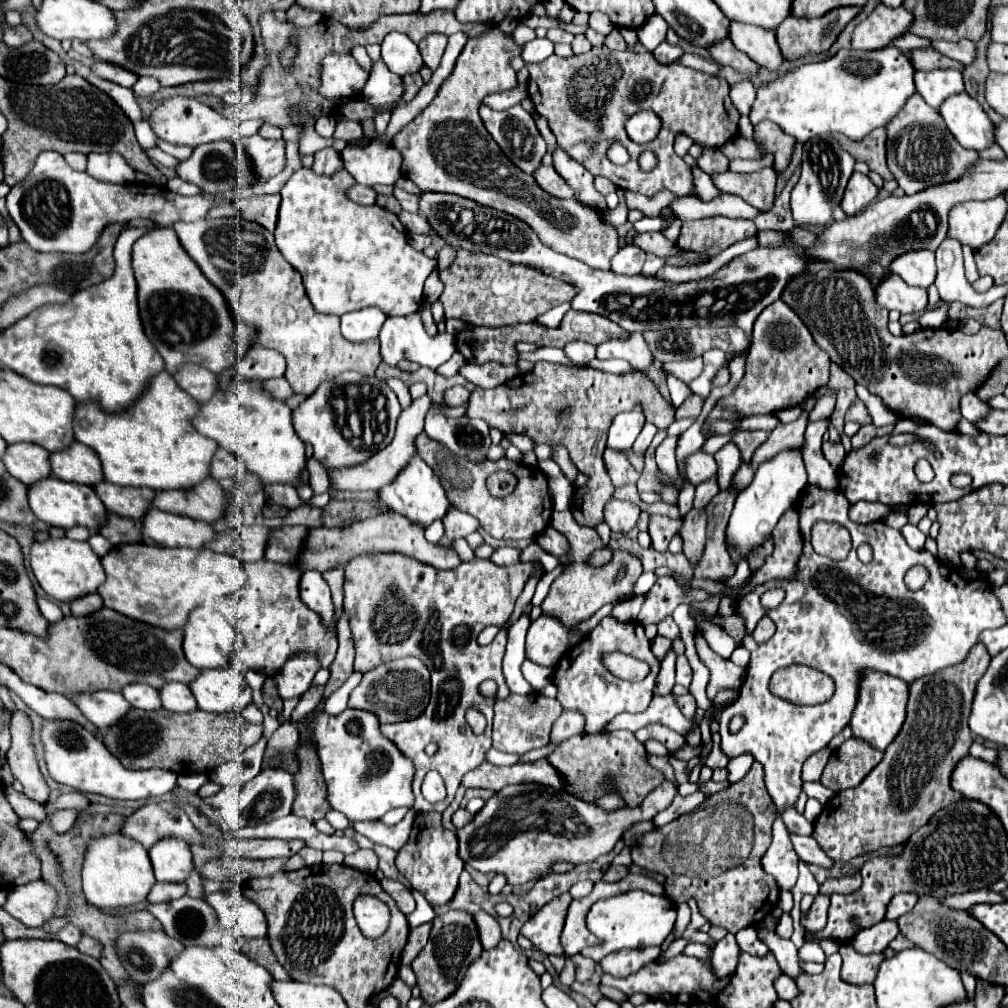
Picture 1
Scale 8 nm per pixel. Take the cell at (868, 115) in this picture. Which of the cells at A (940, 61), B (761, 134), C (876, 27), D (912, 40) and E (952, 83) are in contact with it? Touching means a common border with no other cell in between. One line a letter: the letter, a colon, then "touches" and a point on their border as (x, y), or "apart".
A: touches (912, 62)
B: touches (778, 125)
C: touches (872, 50)
D: touches (901, 49)
E: touches (914, 82)

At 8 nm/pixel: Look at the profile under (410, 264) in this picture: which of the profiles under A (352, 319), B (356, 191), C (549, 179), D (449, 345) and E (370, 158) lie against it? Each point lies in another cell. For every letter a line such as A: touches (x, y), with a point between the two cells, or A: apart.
A: touches (366, 307)
B: touches (356, 201)
C: apart
D: touches (402, 315)
E: touches (349, 173)

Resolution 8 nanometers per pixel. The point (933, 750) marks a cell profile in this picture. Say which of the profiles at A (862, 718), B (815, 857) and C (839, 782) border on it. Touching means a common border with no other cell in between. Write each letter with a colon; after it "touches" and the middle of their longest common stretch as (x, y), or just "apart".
A: touches (904, 721)
B: touches (821, 848)
C: touches (863, 778)

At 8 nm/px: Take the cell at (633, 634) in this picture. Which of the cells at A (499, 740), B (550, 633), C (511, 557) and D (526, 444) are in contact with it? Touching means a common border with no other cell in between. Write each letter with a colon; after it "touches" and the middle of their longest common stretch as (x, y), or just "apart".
A: touches (560, 703)
B: touches (561, 656)
C: apart
D: apart

